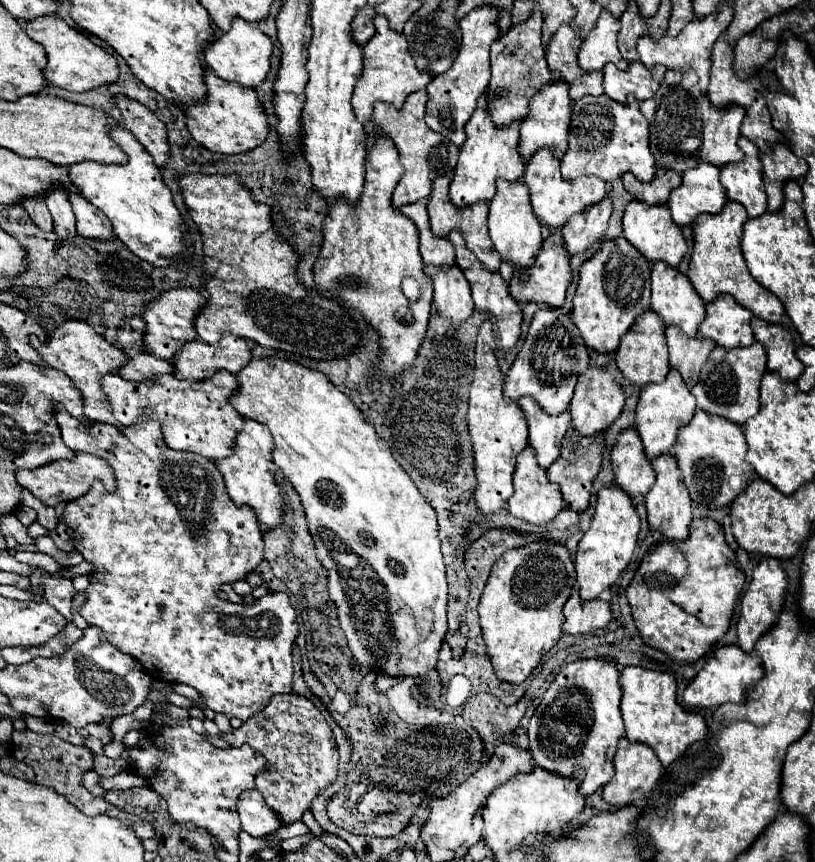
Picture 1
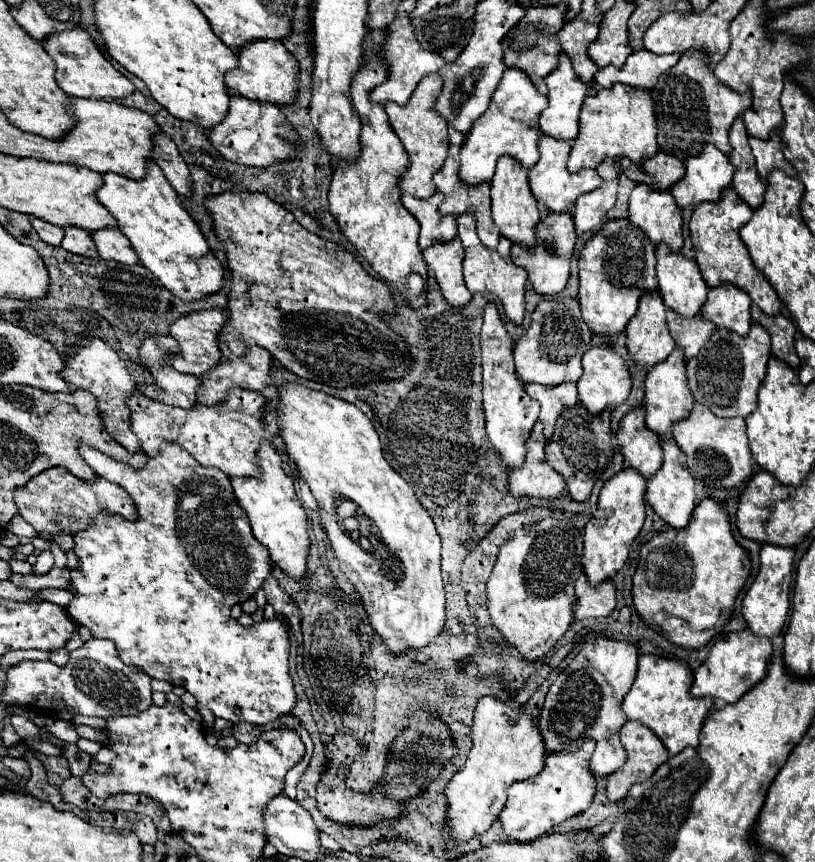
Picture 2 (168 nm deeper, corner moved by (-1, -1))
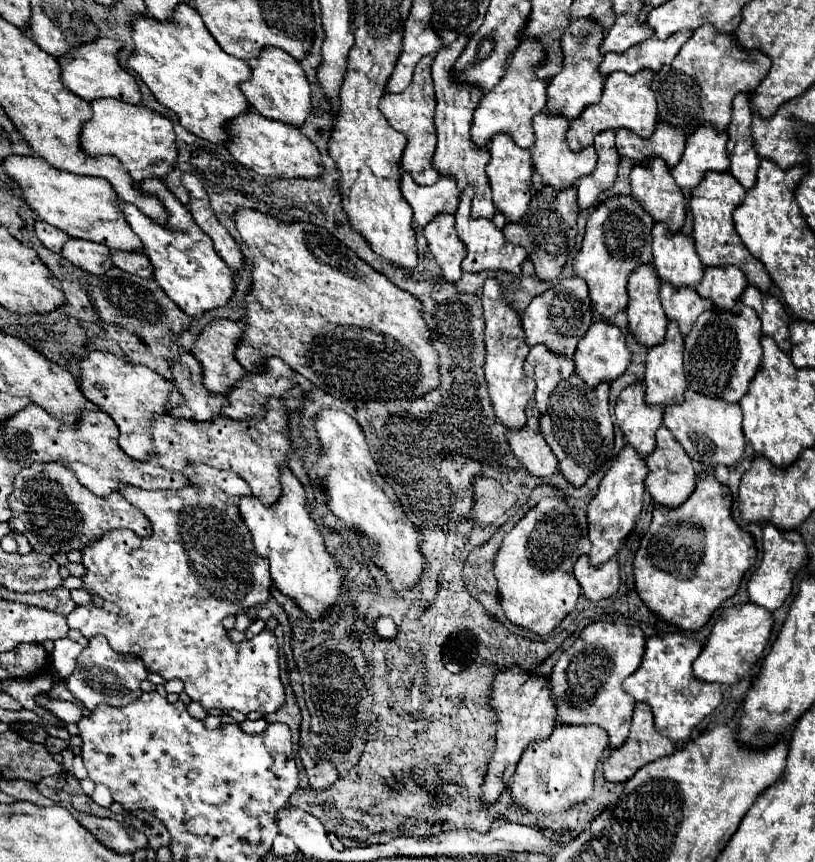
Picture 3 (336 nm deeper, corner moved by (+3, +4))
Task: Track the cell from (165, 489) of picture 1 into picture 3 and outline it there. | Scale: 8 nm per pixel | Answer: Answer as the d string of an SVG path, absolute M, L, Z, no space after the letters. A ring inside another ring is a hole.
M194 463L188 479L194 483L176 491L140 491L138 487L120 487L120 495L150 519L152 535L140 539L128 529L116 529L104 533L96 543L82 549L82 563L86 567L82 589L90 595L100 595L104 605L96 607L92 601L88 605L76 605L68 615L68 625L82 631L88 639L98 633L108 637L110 647L116 653L140 657L150 673L158 673L166 681L174 677L182 679L188 697L200 703L206 711L240 711L244 715L250 711L262 715L274 713L286 701L274 633L262 629L256 635L256 641L248 639L244 643L234 643L222 627L224 617L238 613L244 605L246 609L256 607L270 597L272 579L268 561L254 553L250 529L240 517L236 505L242 495L250 495L250 487L236 473L220 471L204 463Z

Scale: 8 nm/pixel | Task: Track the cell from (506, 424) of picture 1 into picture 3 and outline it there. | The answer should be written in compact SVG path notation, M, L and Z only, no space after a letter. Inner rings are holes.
M488 277L484 283L484 295L482 295L482 307L484 307L484 319L486 319L486 383L488 393L492 399L492 409L500 423L506 429L520 429L526 423L526 403L534 397L536 383L524 375L524 361L530 353L530 347L524 343L524 331L520 327L520 315L504 303L502 291L496 279Z

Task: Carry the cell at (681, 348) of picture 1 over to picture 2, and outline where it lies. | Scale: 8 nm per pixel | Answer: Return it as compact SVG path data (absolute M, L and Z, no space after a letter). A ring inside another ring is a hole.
M666 312L666 316L670 334L676 340L676 344L684 350L686 360L696 356L696 352L700 352L700 348L708 342L708 336L716 330L714 324L710 320L704 320L702 316L682 318L676 316L676 312Z

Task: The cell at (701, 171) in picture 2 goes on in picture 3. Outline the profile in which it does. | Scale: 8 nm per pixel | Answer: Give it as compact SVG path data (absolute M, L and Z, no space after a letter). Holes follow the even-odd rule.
M712 125L700 127L686 139L686 151L680 163L670 171L680 189L694 189L704 181L706 171L728 171L726 133L718 133Z

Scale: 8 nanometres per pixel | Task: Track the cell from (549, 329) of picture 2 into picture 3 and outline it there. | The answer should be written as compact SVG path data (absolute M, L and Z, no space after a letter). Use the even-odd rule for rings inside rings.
M580 277L560 279L558 285L550 287L546 293L532 299L532 303L522 313L522 329L526 333L526 343L546 345L554 355L564 355L568 359L574 357L578 341L586 335L592 325L592 307L588 299L588 287Z

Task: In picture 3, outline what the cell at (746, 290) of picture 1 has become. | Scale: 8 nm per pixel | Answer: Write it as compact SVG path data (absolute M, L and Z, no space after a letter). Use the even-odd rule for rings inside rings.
M714 171L706 173L704 181L696 187L696 191L692 191L692 199L690 199L690 209L694 215L692 239L694 239L698 257L704 267L720 267L720 265L740 267L740 271L746 275L746 281L750 285L758 287L762 293L768 293L772 285L770 275L762 267L762 263L746 251L744 243L736 235L734 221L732 221L732 213L740 207L740 203L744 201L744 195L746 195L746 189L728 171L726 173L714 173Z

